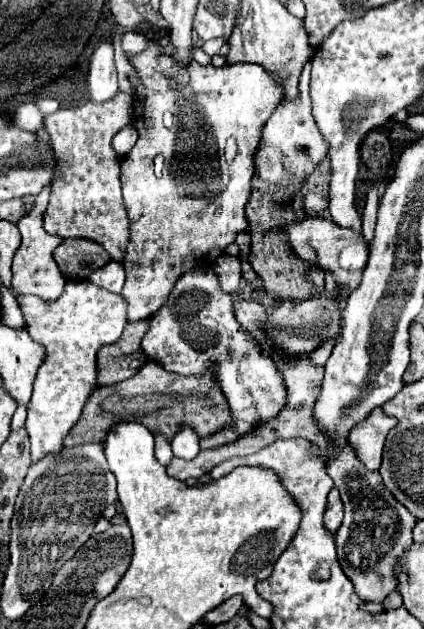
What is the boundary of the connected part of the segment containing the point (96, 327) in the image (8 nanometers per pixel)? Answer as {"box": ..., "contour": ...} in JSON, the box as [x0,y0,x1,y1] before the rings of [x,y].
{"box":[20,280,126,462],"contour":[[[70,280],[62,296],[48,304],[36,296],[20,296],[26,330],[46,348],[46,360],[38,370],[34,394],[28,404],[26,430],[30,436],[32,462],[48,454],[58,454],[70,428],[78,422],[80,412],[96,388],[96,354],[104,344],[120,338],[126,326],[126,304],[120,294],[108,292],[88,280]]]}

